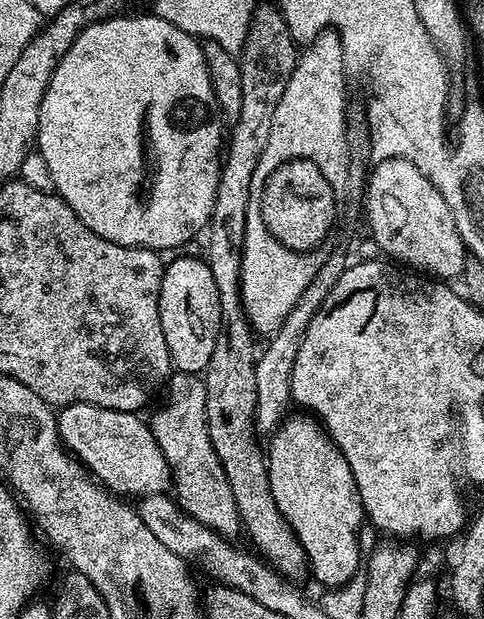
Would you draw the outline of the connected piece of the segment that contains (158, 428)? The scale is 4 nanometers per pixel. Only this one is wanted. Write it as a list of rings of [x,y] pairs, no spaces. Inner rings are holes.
[[[176,373],[166,384],[168,400],[153,413],[150,426],[162,457],[172,470],[171,486],[180,509],[194,521],[225,537],[241,534],[240,514],[230,489],[230,481],[214,453],[206,417],[206,389],[204,380],[196,373]]]

